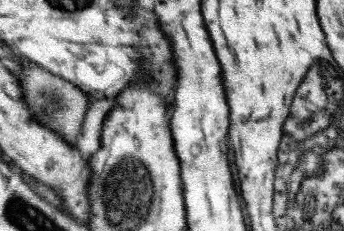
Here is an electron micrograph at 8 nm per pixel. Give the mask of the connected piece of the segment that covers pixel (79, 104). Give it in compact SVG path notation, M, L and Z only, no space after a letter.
M23 59L23 78L20 79L21 89L24 92L24 101L28 104L29 112L39 123L45 123L47 127L53 127L53 131L59 131L72 145L77 147L79 135L85 125L85 117L91 107L89 94L84 92L77 84L63 79L60 75L36 65L35 62Z

